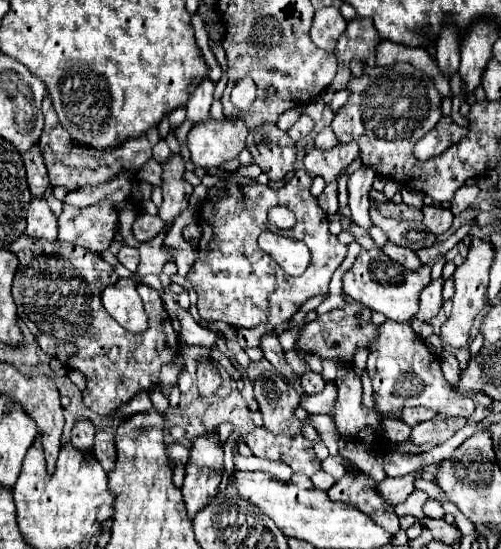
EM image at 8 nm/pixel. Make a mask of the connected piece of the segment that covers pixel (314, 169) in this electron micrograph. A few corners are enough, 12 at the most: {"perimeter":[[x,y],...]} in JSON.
{"perimeter":[[358,143],[312,147],[304,169],[336,179],[358,157]]}

